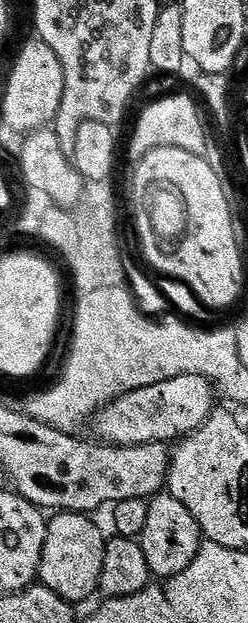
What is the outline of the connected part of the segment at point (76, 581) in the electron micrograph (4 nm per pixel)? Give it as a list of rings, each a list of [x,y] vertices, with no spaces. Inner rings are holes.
[[[58,511],[57,516],[48,521],[45,529],[45,541],[43,542],[43,554],[41,555],[40,583],[46,588],[55,590],[61,600],[67,600],[74,606],[80,606],[84,600],[89,600],[99,592],[99,574],[103,574],[103,554],[105,553],[106,533],[101,533],[101,528],[96,524],[96,519],[80,512]]]

